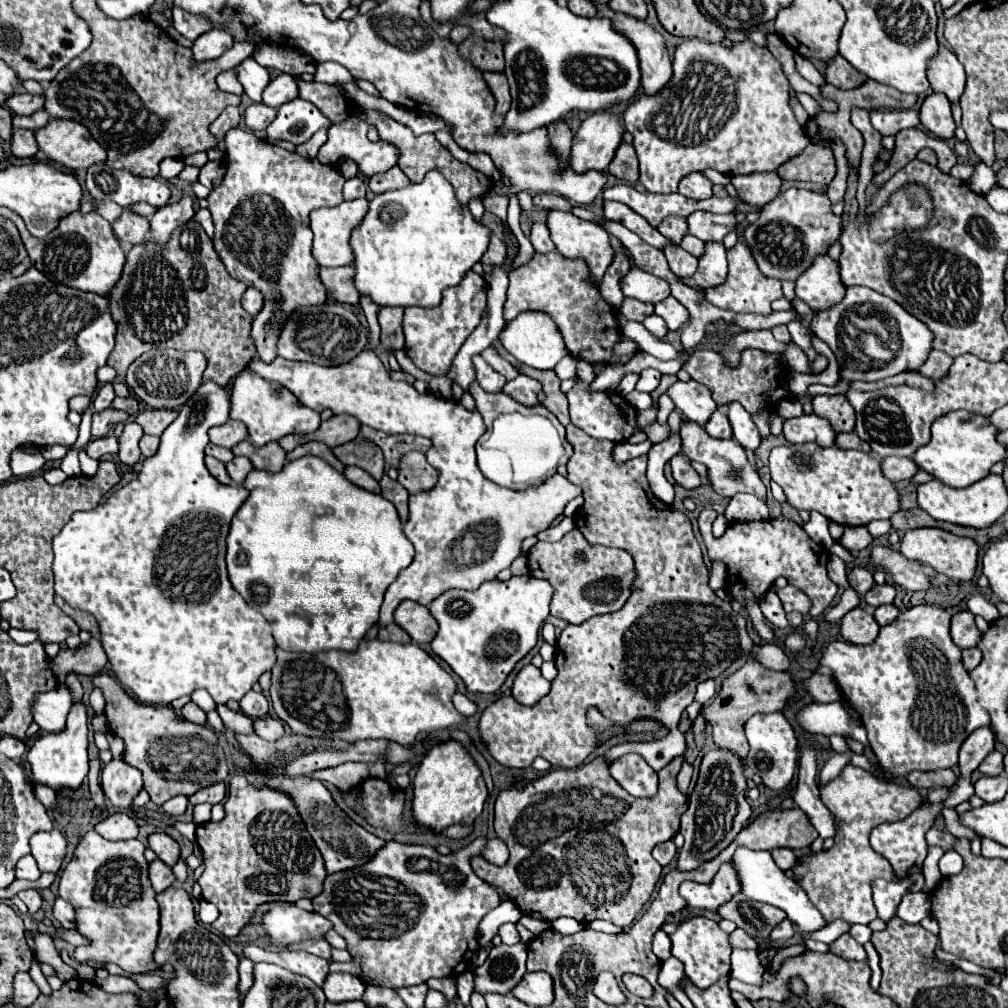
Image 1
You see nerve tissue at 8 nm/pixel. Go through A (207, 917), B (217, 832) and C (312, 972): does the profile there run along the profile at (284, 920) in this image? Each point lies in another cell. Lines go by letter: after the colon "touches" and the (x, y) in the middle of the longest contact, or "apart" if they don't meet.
A: apart
B: touches (287, 902)
C: touches (277, 949)

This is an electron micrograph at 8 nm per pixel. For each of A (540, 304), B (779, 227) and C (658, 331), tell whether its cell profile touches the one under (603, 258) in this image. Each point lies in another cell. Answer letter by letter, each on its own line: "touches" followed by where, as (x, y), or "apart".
A: touches (583, 260)
B: apart
C: apart

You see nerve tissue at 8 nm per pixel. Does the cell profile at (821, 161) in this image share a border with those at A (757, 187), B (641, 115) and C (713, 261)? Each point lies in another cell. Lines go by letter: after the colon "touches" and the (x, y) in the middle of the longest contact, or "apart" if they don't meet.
A: touches (781, 177)
B: touches (793, 157)
C: apart

